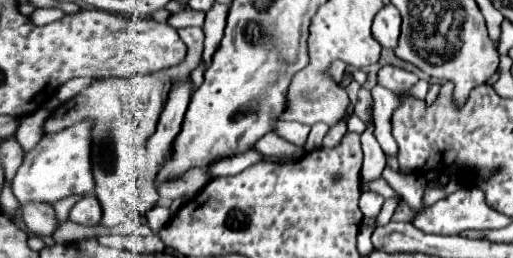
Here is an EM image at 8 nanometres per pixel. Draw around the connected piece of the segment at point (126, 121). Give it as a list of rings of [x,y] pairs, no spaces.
[[[179,28],[179,36],[181,40],[185,42],[187,46],[187,56],[185,56],[185,62],[181,62],[181,66],[175,66],[173,70],[161,70],[153,76],[133,76],[133,78],[101,78],[101,80],[95,80],[89,88],[85,88],[81,94],[77,94],[75,98],[63,102],[59,108],[55,108],[51,112],[51,116],[47,118],[45,122],[45,132],[57,132],[57,130],[63,130],[67,126],[73,126],[75,122],[79,120],[85,120],[85,118],[91,118],[95,122],[93,126],[93,150],[91,150],[91,160],[93,160],[93,176],[95,176],[95,196],[97,200],[101,202],[103,206],[103,220],[101,224],[107,226],[107,218],[127,218],[129,214],[139,214],[139,216],[145,216],[151,208],[155,208],[158,205],[169,207],[173,200],[191,200],[193,196],[197,196],[205,186],[207,182],[211,180],[207,170],[189,170],[189,174],[173,180],[173,182],[167,182],[167,184],[159,185],[159,194],[153,186],[153,180],[145,174],[145,144],[149,140],[149,136],[153,132],[139,132],[139,128],[153,128],[153,126],[135,126],[135,116],[133,116],[133,110],[147,110],[151,114],[151,118],[159,116],[161,112],[161,106],[163,106],[163,96],[161,96],[161,90],[169,90],[169,82],[177,80],[177,78],[187,78],[199,64],[201,60],[201,54],[203,54],[203,30],[201,28]]]

